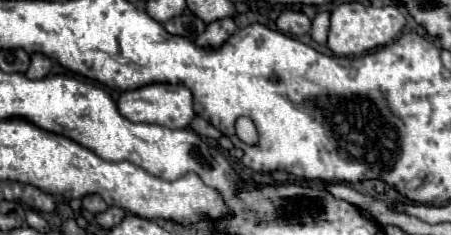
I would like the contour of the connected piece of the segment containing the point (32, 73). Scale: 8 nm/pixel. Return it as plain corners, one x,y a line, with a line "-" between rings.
35,53
35,55
31,55
31,65
29,65
29,69
27,69
27,77
29,79
37,79
37,77
45,77
45,75
49,75
51,73
51,59
47,57
47,55
43,55
43,53

